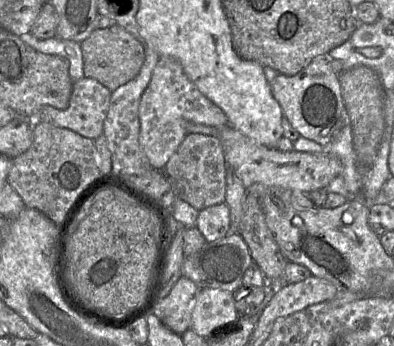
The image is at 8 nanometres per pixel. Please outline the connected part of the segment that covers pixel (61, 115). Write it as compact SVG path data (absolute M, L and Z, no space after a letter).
M83 77L73 82L69 105L66 109L59 110L53 107L43 107L34 113L29 121L34 123L47 122L53 126L66 128L77 134L95 140L103 135L104 120L110 105L111 91L97 80Z

